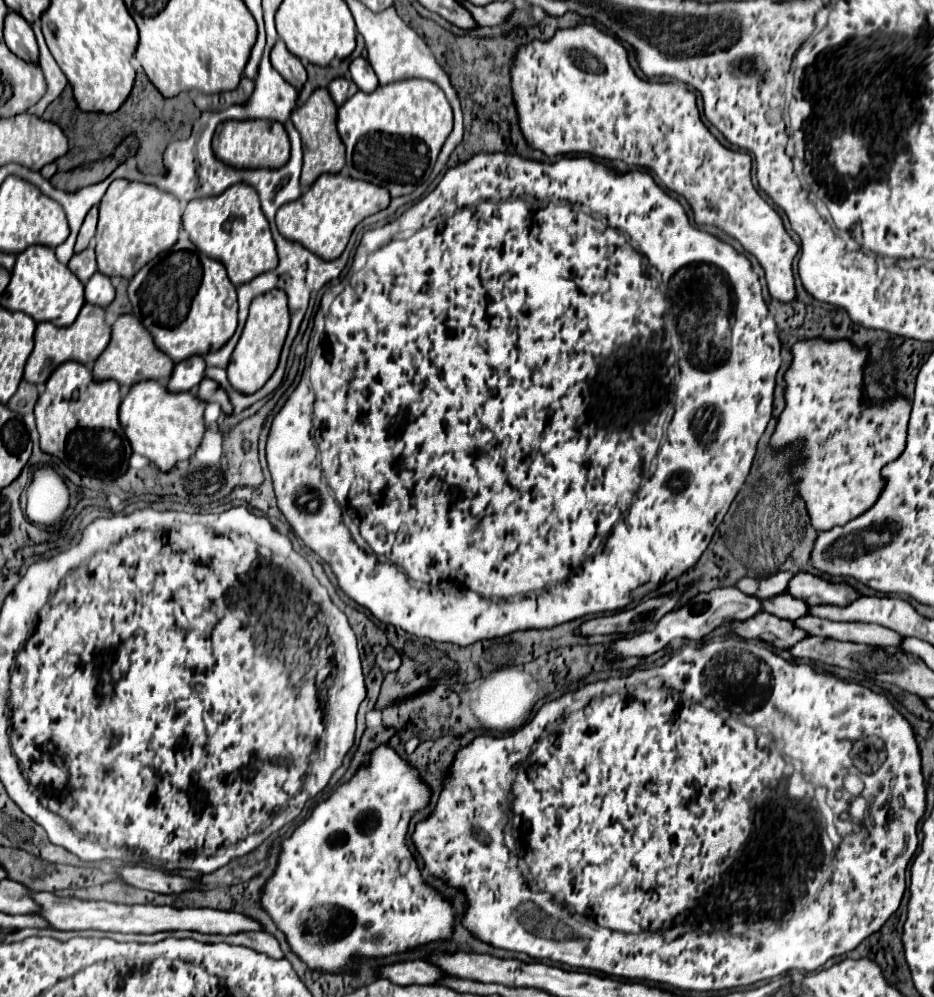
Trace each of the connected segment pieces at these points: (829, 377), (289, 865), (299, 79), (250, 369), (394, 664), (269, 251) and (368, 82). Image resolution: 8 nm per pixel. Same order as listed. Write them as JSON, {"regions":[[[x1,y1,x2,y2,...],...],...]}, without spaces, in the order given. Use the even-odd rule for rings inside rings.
{"regions":[[[808,340,808,342,796,342,792,346,792,366,790,370,786,372,786,382,788,382,788,388,786,388,786,408,778,420,778,426,776,426,776,432,770,440,772,448,778,448,778,446,788,446,788,444,796,444,800,442,804,446,802,450,802,464,800,466,794,466,792,468,792,476,794,478,800,478,800,496,806,500,806,508,808,508,808,514,812,518,812,526,820,532,824,530,830,530,834,526,844,526,846,522,854,520,856,516,860,516,862,512,866,512,880,496,882,488,884,488,884,480,880,476,880,470,896,460,900,456,900,452,904,452,906,448,906,426,908,426,908,418,910,418,910,406,908,402,902,398,902,400,892,400,892,402,886,402,884,406,864,406,860,402,860,386,862,386,862,368,864,368,864,362,866,362,866,352,864,350,856,350,848,340,840,340,840,342,826,342,826,340]],[[380,746,370,756,370,766,360,768,348,784,338,786,334,794,326,802,320,802,310,818,284,840,278,870,262,894,264,910,286,934,292,950,312,970,340,972,352,956,390,956,432,940,444,940,452,934,454,916,450,902,424,882,406,846,408,822,414,812,428,804,430,788,390,746]],[[278,40,274,44,270,60,272,60,272,66,282,74,282,78,286,82,290,82,298,90,304,86,306,70,302,66,302,62,296,56,292,56,292,52,288,52,288,48,286,48,286,44,282,40]],[[278,288,272,292,260,294,256,300,252,300,244,332,242,332,242,336,232,352,228,368,226,368,228,380,236,390,240,390,244,394,256,392,274,374,284,340,286,340,286,334,288,334,288,324,290,324,288,296,284,296,284,292,280,292]],[[388,646,388,648,384,648,384,652,380,652,376,656,376,662,378,662,378,666,382,668,384,674,396,672,396,668,400,668,400,654,398,654,396,648]],[[234,184,220,196,190,200,186,204,182,224,200,252,220,260,226,266,228,278,234,286,250,282,258,274,278,266,278,254,270,224,260,208,258,192,250,184]],[[354,58,350,64,350,76,356,82,356,86,364,92,374,92,378,88,378,80,376,74,372,70,372,66,368,64,366,58]]]}

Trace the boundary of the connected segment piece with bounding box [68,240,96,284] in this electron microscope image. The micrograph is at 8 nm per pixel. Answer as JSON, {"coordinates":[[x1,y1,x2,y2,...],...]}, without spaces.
{"coordinates":[[94,240,90,242,90,246,86,250,82,250,80,254,74,254,72,260,68,262,68,268,86,284,90,280,90,276,96,272,96,256,94,256]]}

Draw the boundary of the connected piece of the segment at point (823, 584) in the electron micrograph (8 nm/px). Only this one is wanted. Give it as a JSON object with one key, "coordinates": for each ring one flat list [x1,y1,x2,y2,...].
{"coordinates":[[798,572,788,586,788,594,804,600,806,604,832,604,832,606,848,606,852,600,860,598,860,592,846,582,828,582,822,576]]}

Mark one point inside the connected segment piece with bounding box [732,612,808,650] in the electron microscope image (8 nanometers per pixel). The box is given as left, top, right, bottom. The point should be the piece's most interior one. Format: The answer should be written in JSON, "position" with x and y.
{"position":[779,633]}

